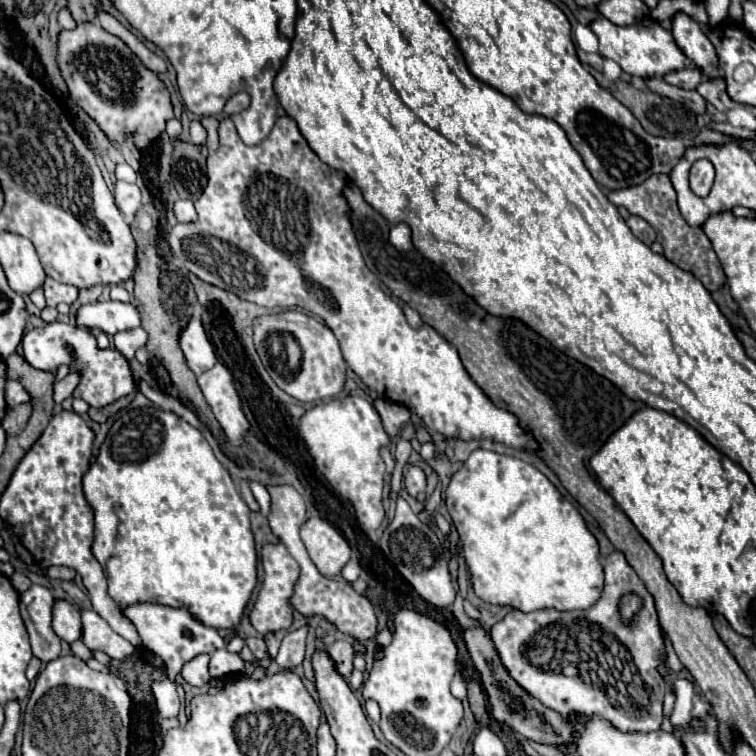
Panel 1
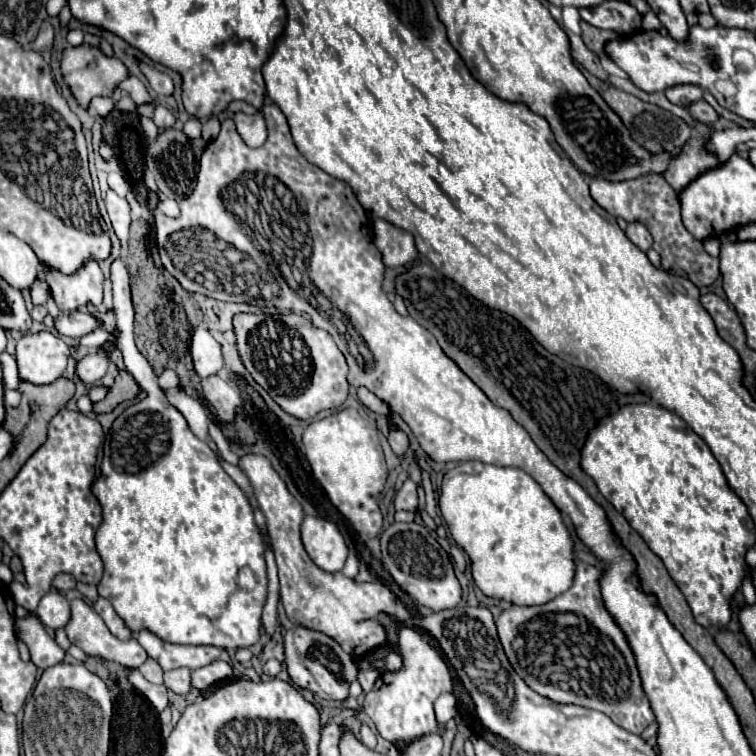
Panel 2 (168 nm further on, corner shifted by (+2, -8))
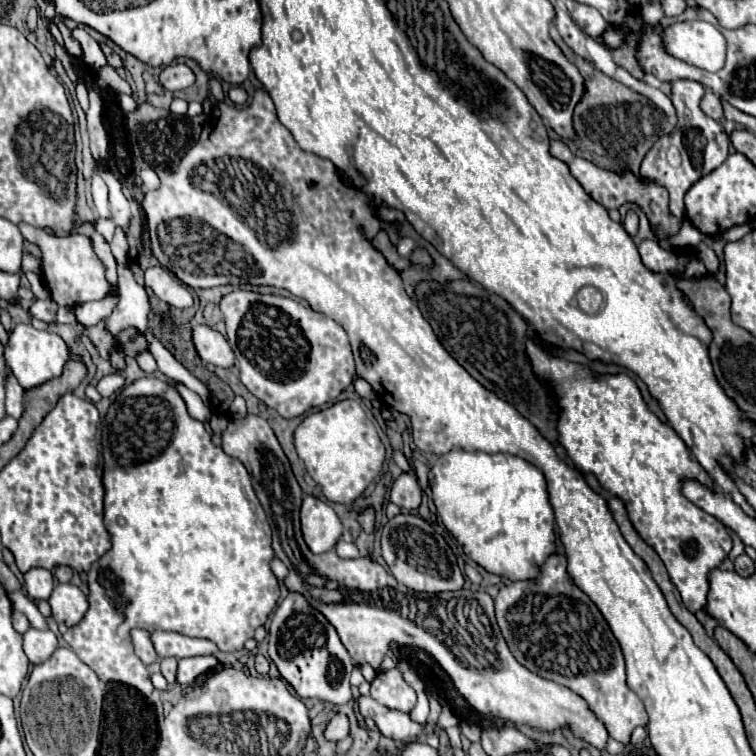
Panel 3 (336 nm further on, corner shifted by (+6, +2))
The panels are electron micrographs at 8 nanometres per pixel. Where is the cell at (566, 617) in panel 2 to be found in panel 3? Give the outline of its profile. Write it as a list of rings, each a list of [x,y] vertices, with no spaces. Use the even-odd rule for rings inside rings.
[[[549,556],[545,564],[539,568],[539,576],[535,576],[533,580],[515,580],[501,586],[495,598],[495,614],[501,634],[507,640],[515,660],[531,672],[557,684],[563,684],[575,694],[579,694],[589,704],[589,710],[605,724],[607,734],[611,738],[629,744],[631,732],[637,726],[647,726],[647,712],[643,702],[625,684],[625,660],[621,646],[611,634],[597,606],[591,602],[591,598],[585,592],[581,592],[569,578],[565,556]]]

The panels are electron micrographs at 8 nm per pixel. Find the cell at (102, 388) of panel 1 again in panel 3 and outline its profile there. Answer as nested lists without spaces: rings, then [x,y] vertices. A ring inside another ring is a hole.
[[[31,324],[15,326],[5,344],[5,360],[23,390],[31,390],[35,386],[45,384],[47,380],[60,376],[69,358],[69,348],[64,340],[53,332],[35,330]]]

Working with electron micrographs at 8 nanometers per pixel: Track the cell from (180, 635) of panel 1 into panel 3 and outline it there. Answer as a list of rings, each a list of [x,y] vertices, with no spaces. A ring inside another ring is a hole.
[[[153,632],[153,644],[159,658],[187,658],[187,656],[207,656],[217,654],[219,648],[211,640],[191,638],[179,632]]]

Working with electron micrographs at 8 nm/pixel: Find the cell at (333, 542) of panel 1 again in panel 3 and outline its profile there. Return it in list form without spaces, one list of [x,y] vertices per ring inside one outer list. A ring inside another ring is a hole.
[[[305,496],[301,506],[303,538],[313,554],[329,552],[341,538],[341,520],[335,510],[315,496]]]

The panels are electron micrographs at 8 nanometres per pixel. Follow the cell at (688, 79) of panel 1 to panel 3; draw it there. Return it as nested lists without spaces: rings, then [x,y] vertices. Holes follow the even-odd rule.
[[[693,80],[673,82],[671,100],[677,110],[677,126],[667,138],[659,138],[641,162],[641,178],[653,184],[661,184],[669,192],[669,212],[673,212],[673,216],[677,216],[679,220],[683,220],[685,216],[685,204],[683,204],[685,192],[701,176],[721,166],[729,154],[727,152],[729,136],[725,128],[699,108],[703,94],[705,94],[705,88],[699,82],[693,82]]]

